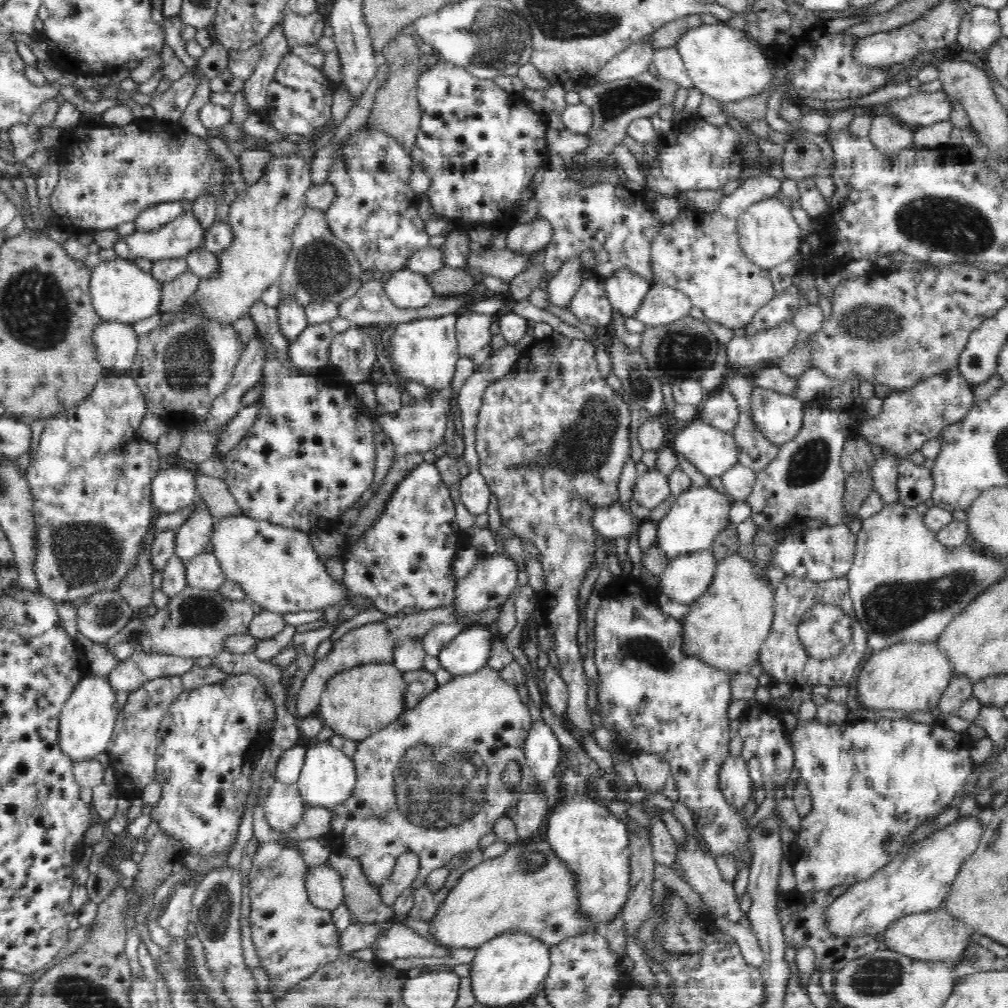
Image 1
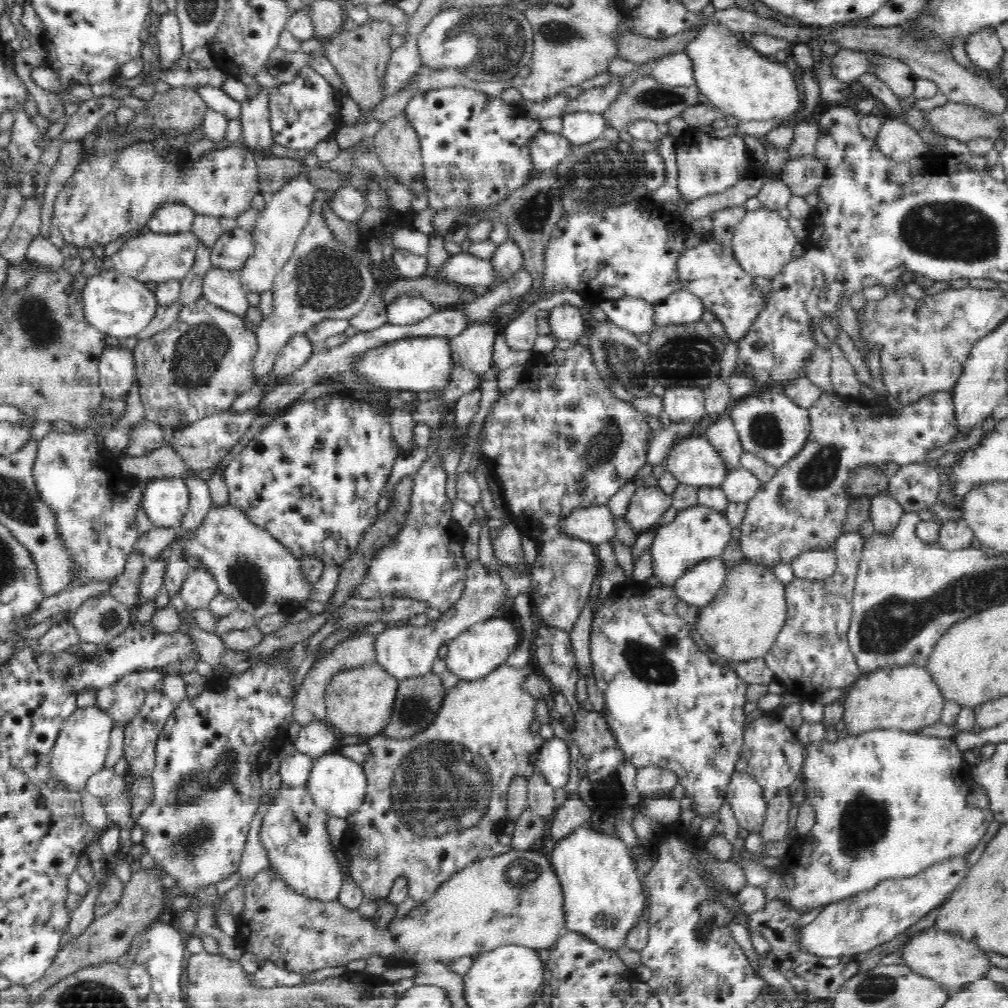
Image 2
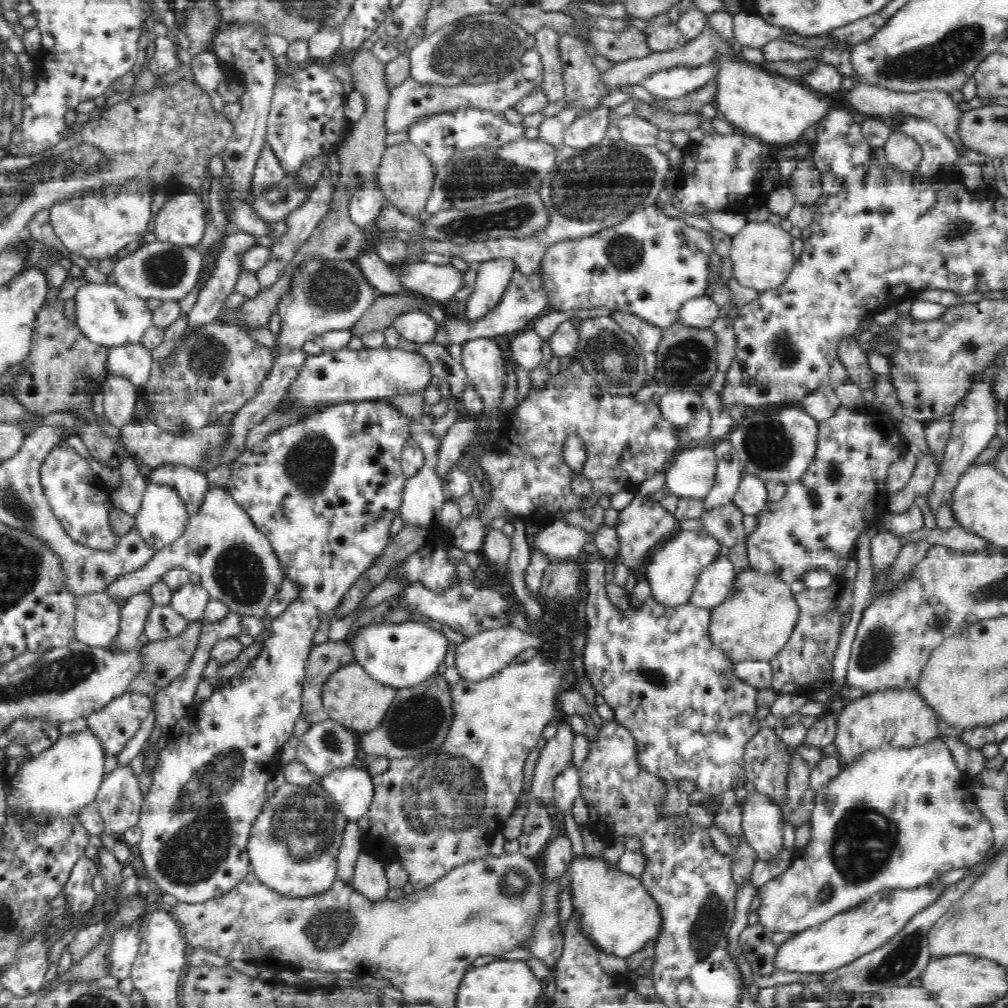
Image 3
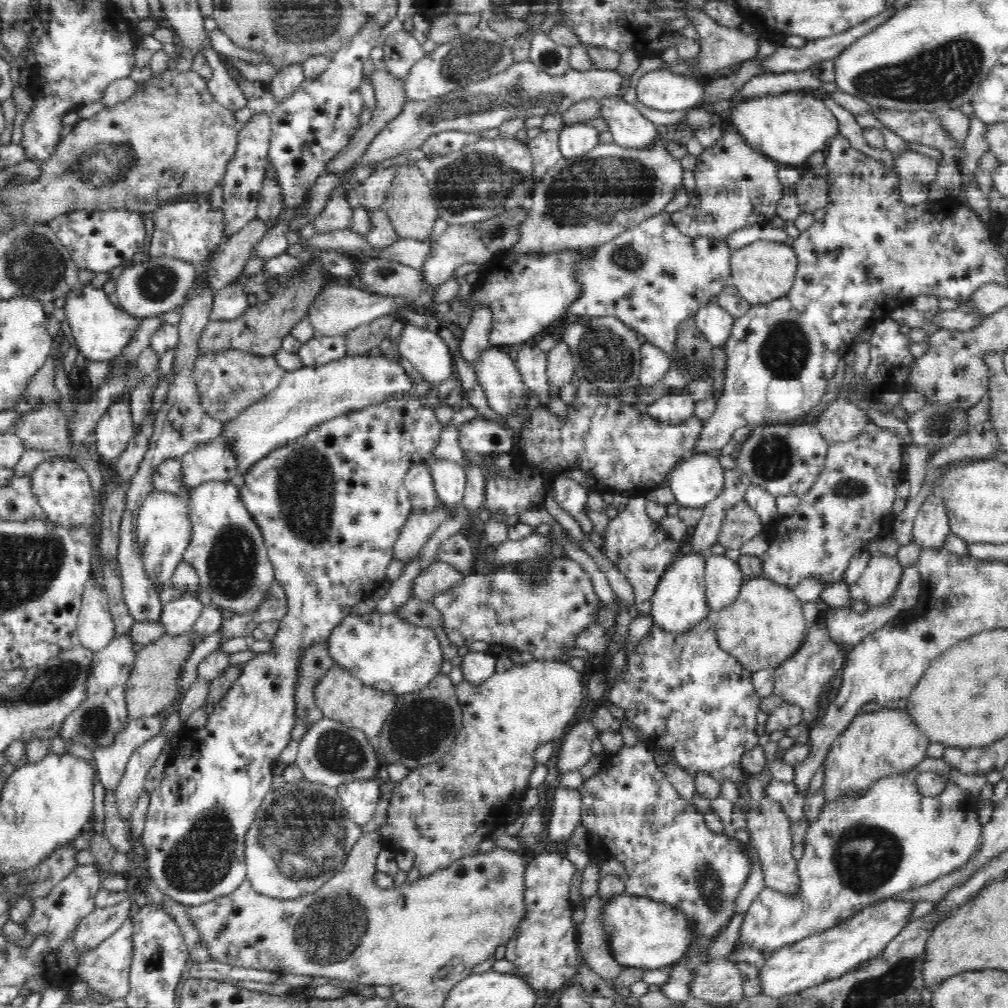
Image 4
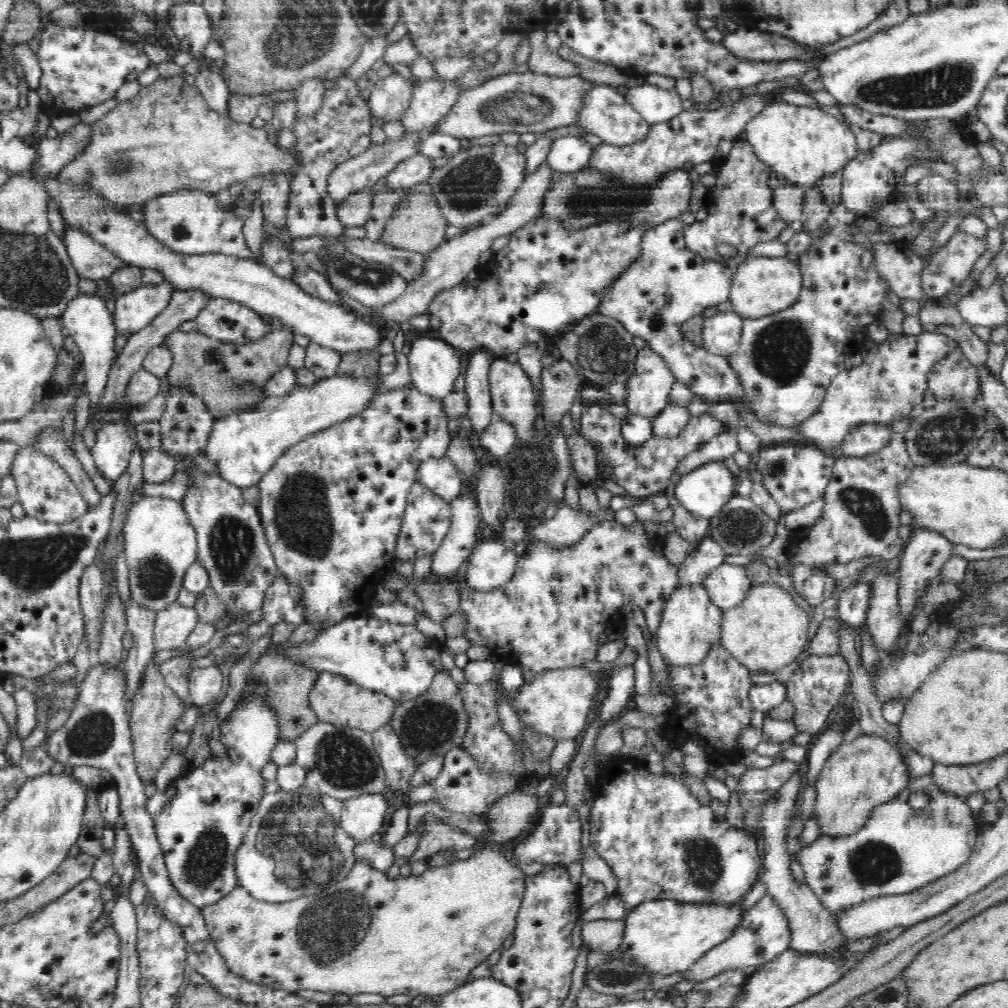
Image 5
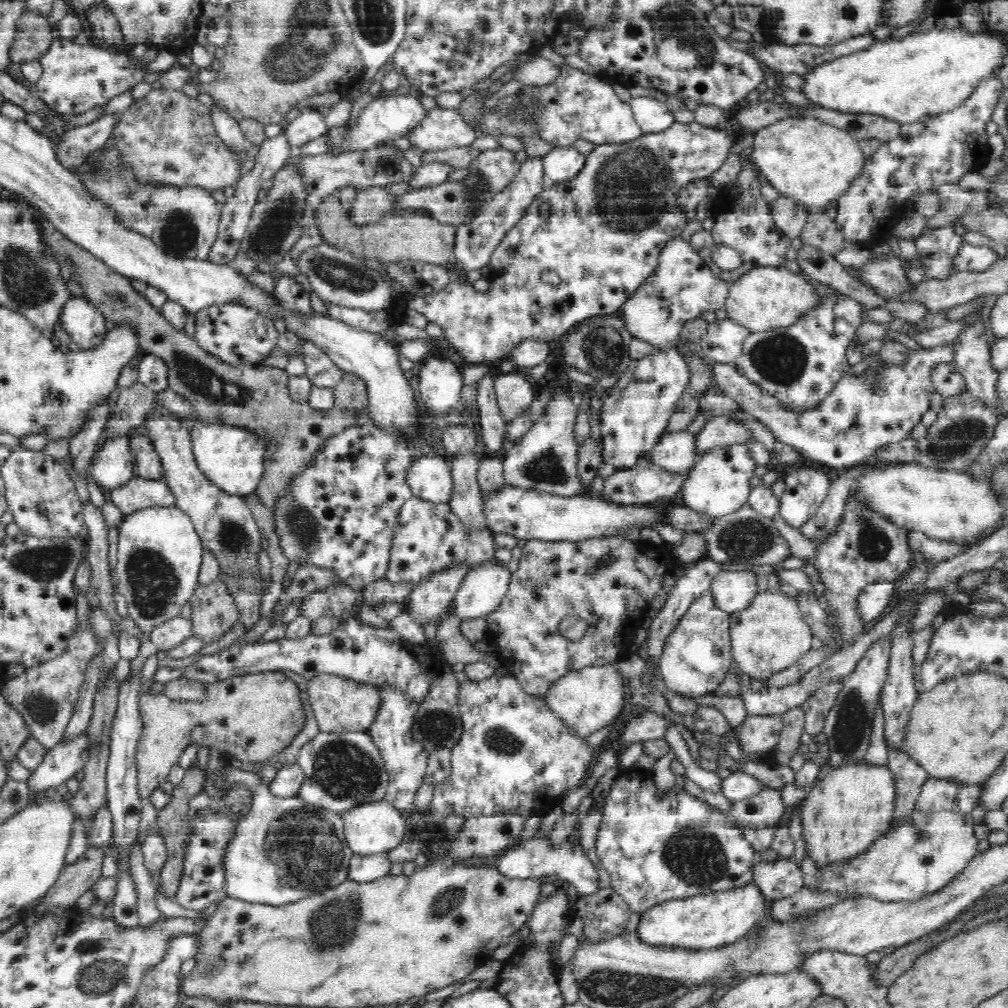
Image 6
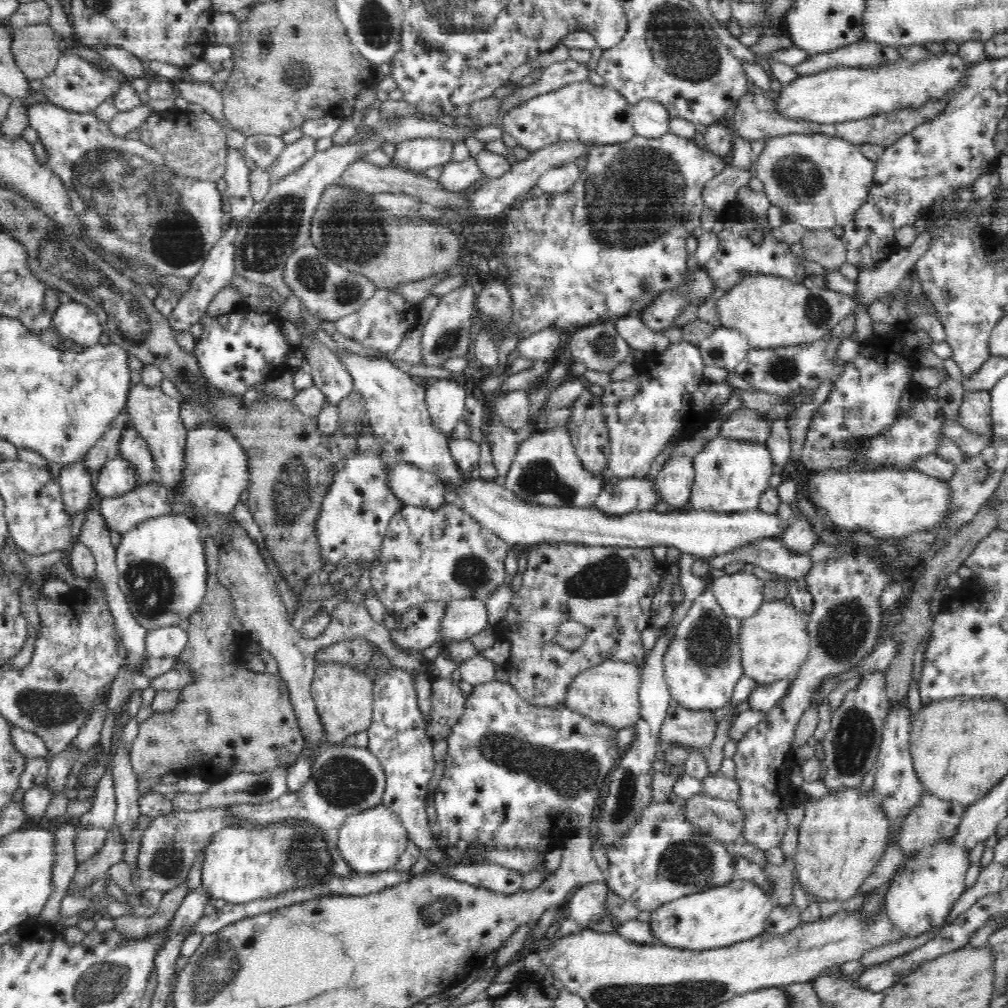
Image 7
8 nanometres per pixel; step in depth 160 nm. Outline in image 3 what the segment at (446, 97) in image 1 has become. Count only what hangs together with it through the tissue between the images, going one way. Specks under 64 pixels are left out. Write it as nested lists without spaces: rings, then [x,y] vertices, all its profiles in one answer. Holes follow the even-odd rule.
[[[470,109],[468,112],[446,113],[442,116],[430,117],[422,121],[421,124],[414,125],[409,132],[409,143],[424,154],[434,167],[438,164],[444,164],[456,151],[466,151],[484,144],[498,147],[519,140],[523,138],[523,129],[522,124],[512,125],[504,116],[494,117],[490,116],[490,113]]]

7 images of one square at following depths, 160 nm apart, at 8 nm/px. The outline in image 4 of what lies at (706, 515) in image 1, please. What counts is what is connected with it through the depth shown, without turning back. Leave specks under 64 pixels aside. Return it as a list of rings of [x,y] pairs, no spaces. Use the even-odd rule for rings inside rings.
[[[684,552],[664,574],[652,597],[653,627],[662,630],[667,636],[674,636],[676,640],[694,632],[698,626],[715,620],[716,615],[709,607],[706,593],[704,558],[686,555]]]

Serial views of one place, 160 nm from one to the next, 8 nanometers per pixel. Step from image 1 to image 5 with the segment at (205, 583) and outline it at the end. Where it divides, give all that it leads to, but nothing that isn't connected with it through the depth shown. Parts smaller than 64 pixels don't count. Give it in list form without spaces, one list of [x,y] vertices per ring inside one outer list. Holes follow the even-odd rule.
[[[178,602],[161,613],[156,613],[153,630],[156,652],[184,647],[184,642],[198,624],[196,611]]]

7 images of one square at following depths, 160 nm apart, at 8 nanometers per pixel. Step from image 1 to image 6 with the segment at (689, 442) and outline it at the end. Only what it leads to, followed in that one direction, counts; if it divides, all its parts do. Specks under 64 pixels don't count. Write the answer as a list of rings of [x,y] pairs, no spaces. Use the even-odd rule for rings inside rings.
[[[745,444],[712,446],[697,452],[694,468],[685,478],[682,496],[692,510],[701,510],[716,517],[726,516],[749,504],[752,492],[750,480],[756,476],[753,450]]]

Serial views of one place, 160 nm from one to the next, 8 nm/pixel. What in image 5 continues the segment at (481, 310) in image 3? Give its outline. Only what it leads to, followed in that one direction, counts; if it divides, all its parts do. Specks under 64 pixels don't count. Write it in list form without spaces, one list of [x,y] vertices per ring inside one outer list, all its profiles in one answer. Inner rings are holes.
[[[480,353],[470,358],[466,368],[465,391],[469,399],[467,416],[472,428],[480,434],[490,430],[496,421],[490,389],[490,372],[494,362],[490,354]]]

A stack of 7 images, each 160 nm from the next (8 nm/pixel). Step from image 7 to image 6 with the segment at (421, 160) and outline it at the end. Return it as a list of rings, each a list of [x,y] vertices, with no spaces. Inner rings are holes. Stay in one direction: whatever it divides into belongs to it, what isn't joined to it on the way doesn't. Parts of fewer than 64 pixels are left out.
[[[430,109],[427,119],[418,125],[407,138],[419,156],[466,147],[479,136],[462,120],[458,110]]]

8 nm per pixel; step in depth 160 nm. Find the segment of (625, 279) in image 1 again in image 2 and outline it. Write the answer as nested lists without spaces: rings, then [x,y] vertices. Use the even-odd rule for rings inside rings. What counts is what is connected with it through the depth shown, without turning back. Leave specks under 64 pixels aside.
[[[608,301],[600,304],[599,307],[610,321],[635,336],[650,335],[657,328],[655,308],[644,301]]]

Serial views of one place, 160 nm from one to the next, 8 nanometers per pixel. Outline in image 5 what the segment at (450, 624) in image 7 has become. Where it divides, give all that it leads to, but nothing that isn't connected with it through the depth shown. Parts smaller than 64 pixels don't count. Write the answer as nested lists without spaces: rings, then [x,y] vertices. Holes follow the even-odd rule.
[[[499,538],[482,540],[469,558],[460,587],[480,594],[502,589],[516,572],[517,558],[514,550],[504,549]]]

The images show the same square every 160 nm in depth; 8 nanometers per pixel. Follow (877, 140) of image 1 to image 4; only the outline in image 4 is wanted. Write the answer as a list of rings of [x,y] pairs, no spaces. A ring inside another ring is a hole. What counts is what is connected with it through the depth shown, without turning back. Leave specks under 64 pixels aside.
[[[910,150],[900,157],[894,157],[894,160],[900,180],[920,184],[926,191],[938,178],[938,162],[922,153]]]

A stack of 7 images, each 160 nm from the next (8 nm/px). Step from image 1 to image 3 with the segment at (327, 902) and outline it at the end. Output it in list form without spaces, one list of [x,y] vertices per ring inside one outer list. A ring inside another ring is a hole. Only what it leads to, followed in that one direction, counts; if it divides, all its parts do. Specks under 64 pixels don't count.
[[[288,782],[278,787],[273,797],[265,801],[262,813],[253,823],[247,847],[251,872],[262,886],[291,898],[305,898],[330,889],[337,878],[340,850],[350,820],[344,814],[334,814],[324,807],[320,795]]]

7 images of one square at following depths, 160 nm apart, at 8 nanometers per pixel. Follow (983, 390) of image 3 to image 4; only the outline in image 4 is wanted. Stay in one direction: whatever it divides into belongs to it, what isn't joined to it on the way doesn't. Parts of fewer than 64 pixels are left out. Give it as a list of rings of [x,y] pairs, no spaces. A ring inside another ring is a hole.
[[[928,496],[915,517],[910,542],[920,550],[943,550],[950,535],[946,511],[938,500]]]

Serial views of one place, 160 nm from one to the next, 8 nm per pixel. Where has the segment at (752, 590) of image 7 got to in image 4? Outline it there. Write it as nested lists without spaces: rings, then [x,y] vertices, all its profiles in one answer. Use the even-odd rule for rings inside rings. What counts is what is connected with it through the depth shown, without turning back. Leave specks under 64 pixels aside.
[[[712,555],[705,560],[705,583],[709,607],[716,613],[730,606],[745,583],[739,561],[724,555]]]

